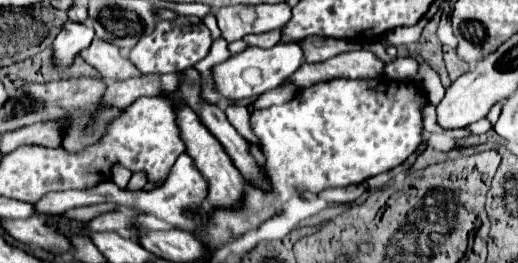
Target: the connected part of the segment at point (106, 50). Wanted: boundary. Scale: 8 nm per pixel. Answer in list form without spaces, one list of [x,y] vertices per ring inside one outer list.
[[[94,38],[92,44],[80,56],[108,80],[128,80],[142,76],[142,72],[120,54],[120,48],[100,38]]]

